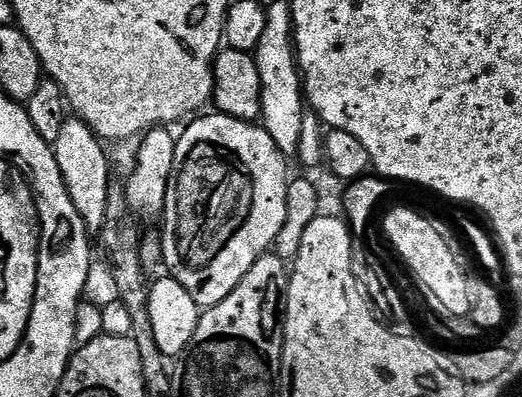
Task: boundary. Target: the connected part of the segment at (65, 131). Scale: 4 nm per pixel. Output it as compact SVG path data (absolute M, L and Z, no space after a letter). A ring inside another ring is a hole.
M70 117L62 126L57 142L52 143L53 155L59 160L59 172L63 172L63 180L67 184L67 192L79 208L79 216L83 216L85 226L90 232L97 232L104 222L107 210L107 194L111 183L109 177L109 158L105 155L106 147L102 139L94 134L92 128L80 118Z

